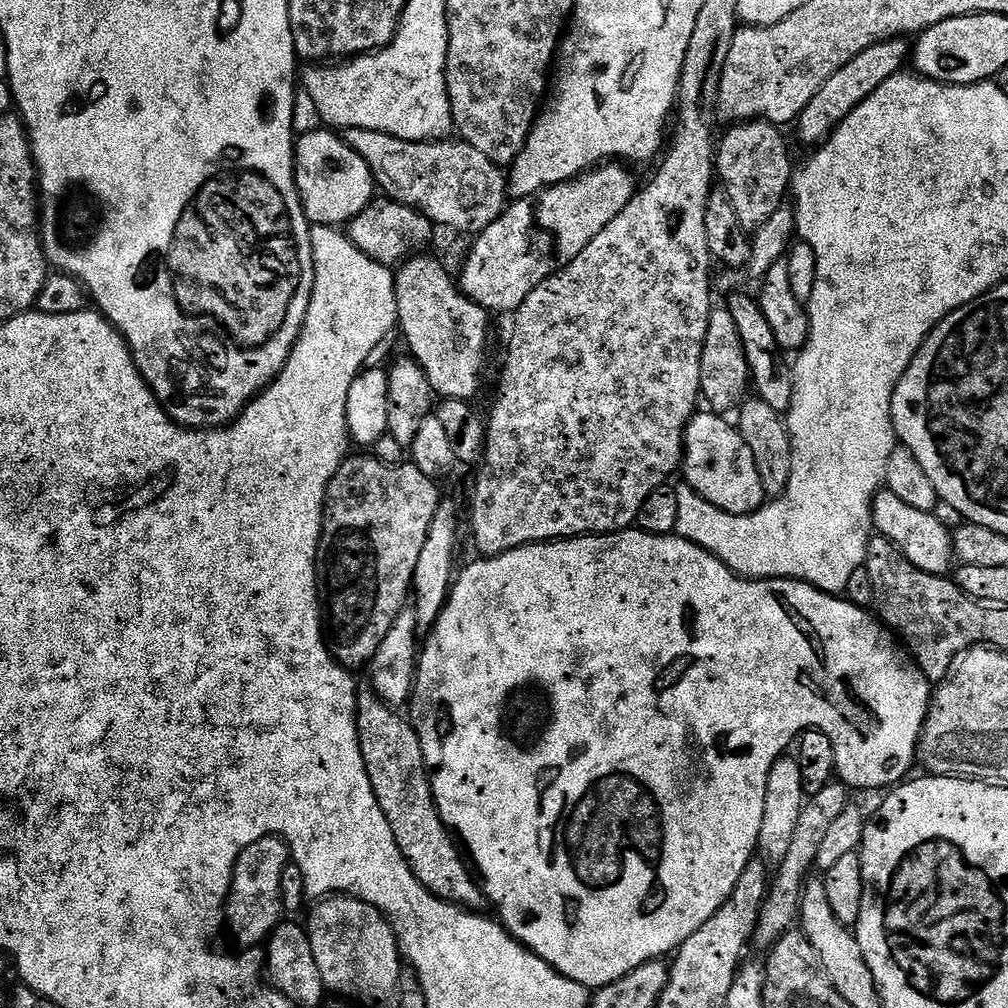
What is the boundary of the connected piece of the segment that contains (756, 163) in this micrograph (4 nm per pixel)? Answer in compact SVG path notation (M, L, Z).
M755 119L733 123L729 128L732 129L716 148L714 168L719 179L720 176L724 179L723 191L727 192L730 202L734 202L734 210L738 210L738 222L742 222L746 229L755 230L785 203L794 175L794 163L780 133L783 131L777 125Z

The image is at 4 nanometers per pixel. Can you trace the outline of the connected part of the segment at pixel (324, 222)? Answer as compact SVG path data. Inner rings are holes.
M332 130L324 132L308 132L296 140L296 185L304 213L309 224L313 226L344 226L377 195L378 185L372 178L370 166L358 158L358 154L345 142L343 135Z

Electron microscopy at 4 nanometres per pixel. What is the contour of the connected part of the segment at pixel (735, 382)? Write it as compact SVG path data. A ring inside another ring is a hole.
M727 306L713 307L710 314L710 326L706 330L706 342L702 346L702 362L700 363L702 378L700 379L700 396L709 409L717 414L728 414L728 411L739 409L750 392L750 366L746 362L746 350L742 346L742 334L738 334L738 325L734 322L734 314L730 314Z

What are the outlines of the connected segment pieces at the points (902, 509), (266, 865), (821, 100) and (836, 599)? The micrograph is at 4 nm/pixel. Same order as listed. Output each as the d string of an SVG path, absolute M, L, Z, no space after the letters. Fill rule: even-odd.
M881 490L876 493L872 503L872 527L881 536L885 536L900 553L918 570L926 570L935 576L943 576L954 564L952 551L952 532L943 525L933 513L914 510L914 506L906 506L898 494Z
M279 836L262 838L246 846L240 855L232 875L232 890L226 905L226 928L232 931L241 949L252 950L263 945L281 924L286 912L282 898L282 876L289 863L288 843Z
M897 38L881 40L880 43L870 46L870 50L862 50L862 54L858 54L858 58L854 58L854 62L846 62L846 66L842 66L842 70L838 70L838 74L832 75L826 81L826 86L822 86L822 90L818 90L818 94L814 94L814 98L810 98L810 106L806 106L806 110L802 110L800 119L795 121L794 129L796 128L797 134L800 135L801 142L812 144L811 146L823 144L831 136L832 131L856 107L862 102L866 102L866 98L870 98L870 94L874 94L874 90L878 90L878 86L882 86L882 82L903 73L905 71L904 63L907 65L909 60L909 41Z
M625 530L549 540L543 544L527 544L504 552L500 556L476 558L465 572L463 569L457 575L438 622L423 641L416 665L416 683L413 684L410 693L410 705L412 704L411 719L420 739L424 764L431 773L436 813L440 815L444 827L455 833L466 852L468 847L467 855L482 881L484 895L490 904L500 911L499 923L503 924L504 929L515 940L519 940L538 958L544 959L555 971L580 983L586 989L595 990L605 988L646 962L667 957L667 952L675 953L684 945L686 938L690 938L690 934L694 934L698 926L710 922L710 918L714 918L714 914L723 906L726 898L730 898L738 878L742 878L742 870L746 870L746 866L758 852L762 810L766 806L766 790L774 762L791 749L788 748L791 744L793 747L797 737L812 730L812 720L828 716L828 704L820 704L820 700L812 696L812 688L804 688L804 684L856 684L856 692L860 692L860 728L856 728L856 776L884 776L884 772L888 772L888 764L884 764L884 760L888 760L888 740L892 740L892 752L900 752L900 756L908 756L908 748L918 748L920 731L924 728L928 706L932 703L933 685L911 655L901 647L897 637L875 615L870 614L869 609L851 604L843 595L818 590L804 580L748 580L745 576L737 576L717 556L675 534L659 536L639 530Z

